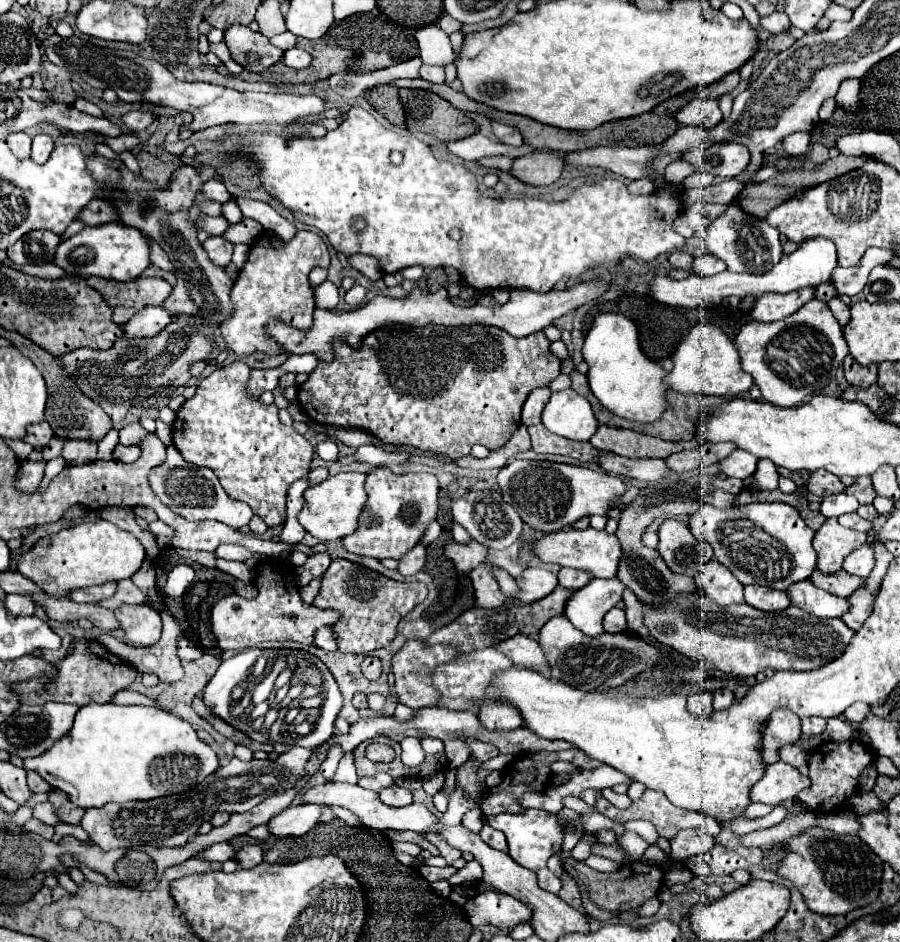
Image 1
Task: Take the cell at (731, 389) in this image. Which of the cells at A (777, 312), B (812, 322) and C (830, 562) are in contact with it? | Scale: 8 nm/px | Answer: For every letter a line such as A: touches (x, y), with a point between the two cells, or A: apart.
A: apart
B: touches (740, 361)
C: apart

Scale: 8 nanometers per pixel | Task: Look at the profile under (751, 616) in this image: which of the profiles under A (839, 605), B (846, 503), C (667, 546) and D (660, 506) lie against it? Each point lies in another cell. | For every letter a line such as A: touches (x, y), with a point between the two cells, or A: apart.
A: touches (813, 613)
B: apart
C: apart
D: touches (670, 599)

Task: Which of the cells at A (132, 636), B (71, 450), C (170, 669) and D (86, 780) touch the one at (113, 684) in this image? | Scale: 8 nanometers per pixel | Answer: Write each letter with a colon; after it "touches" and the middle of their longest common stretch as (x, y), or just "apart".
A: apart
B: apart
C: touches (117, 655)
D: touches (97, 702)

